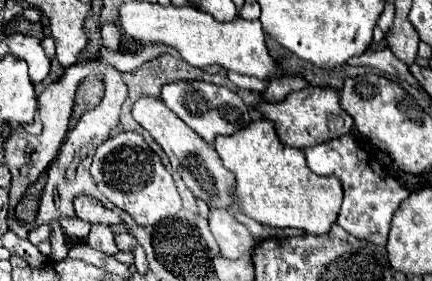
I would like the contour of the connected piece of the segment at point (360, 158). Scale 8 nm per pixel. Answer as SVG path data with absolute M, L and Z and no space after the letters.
M345 134L341 138L305 148L305 154L311 170L333 172L343 182L345 198L337 224L361 240L369 240L371 244L385 246L393 214L397 212L397 206L401 206L401 202L409 196L407 188L403 188L393 176L389 176L385 168L379 164L379 160L371 158L369 152L365 152L357 144L353 134Z

